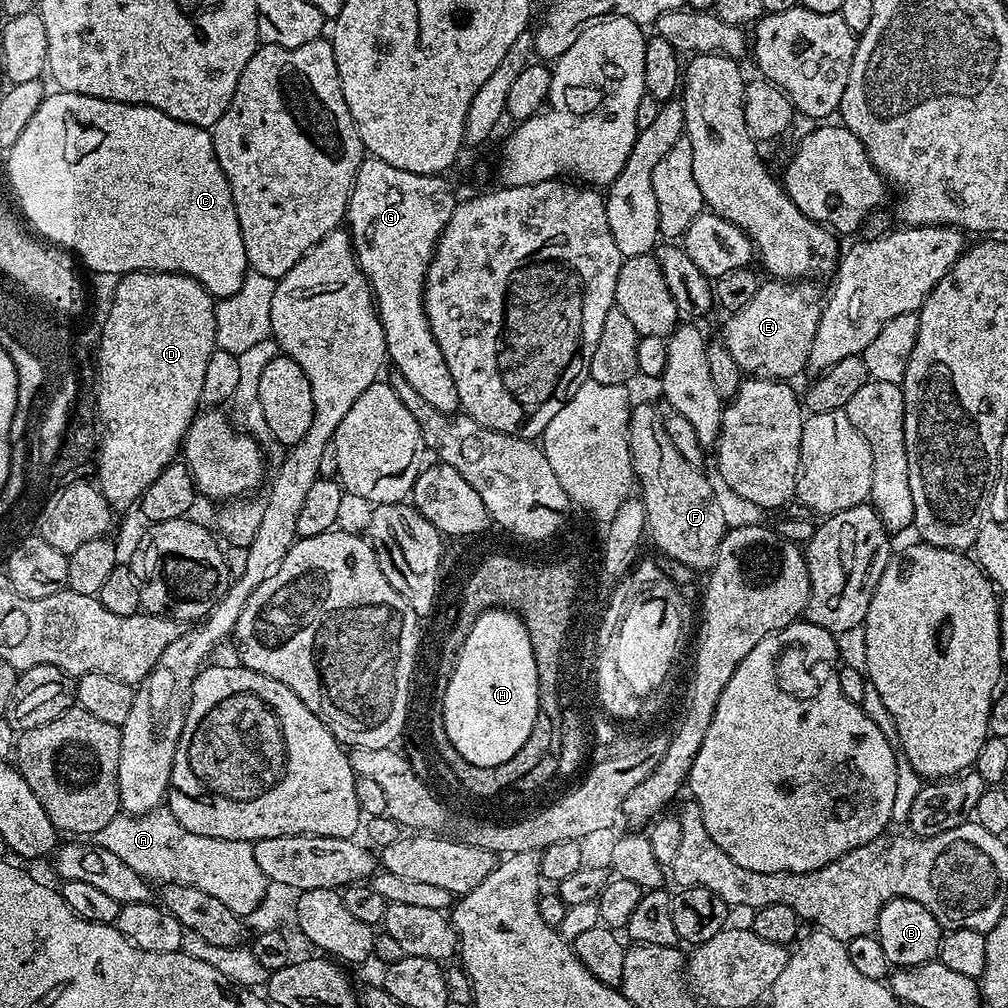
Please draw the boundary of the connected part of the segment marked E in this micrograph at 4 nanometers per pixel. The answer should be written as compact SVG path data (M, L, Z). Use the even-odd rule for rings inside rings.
M775 278L765 279L758 286L754 298L742 306L742 310L731 313L724 324L722 339L730 358L738 362L741 373L751 374L756 378L791 381L800 371L808 368L810 346L814 346L814 334L818 330L822 296L819 296L808 282L789 282Z

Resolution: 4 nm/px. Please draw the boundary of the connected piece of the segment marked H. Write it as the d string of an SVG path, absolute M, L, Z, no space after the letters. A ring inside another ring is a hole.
M503 607L489 608L481 613L465 636L446 688L448 698L443 704L446 734L454 750L458 750L458 754L462 754L466 762L486 769L488 766L507 762L522 749L522 744L529 738L534 727L535 716L541 712L538 676L530 634L527 633L527 626L521 617Z

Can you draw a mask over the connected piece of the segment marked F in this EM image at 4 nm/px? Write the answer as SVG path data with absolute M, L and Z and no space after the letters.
M637 403L632 409L632 424L628 428L635 479L644 487L642 499L648 515L650 540L666 555L688 568L711 569L726 531L724 508L712 489L712 484L695 464L686 462L666 435L662 418L650 403Z

